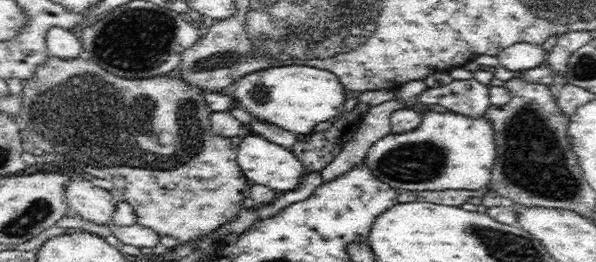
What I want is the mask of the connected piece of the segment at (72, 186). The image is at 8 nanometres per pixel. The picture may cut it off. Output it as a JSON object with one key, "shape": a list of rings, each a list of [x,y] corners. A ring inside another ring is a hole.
{"shape":[[[81,177],[70,179],[64,188],[64,195],[70,212],[95,224],[110,222],[118,204],[110,191]]]}

